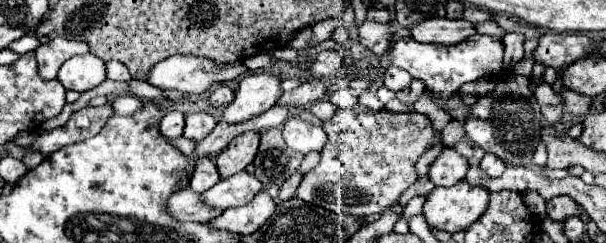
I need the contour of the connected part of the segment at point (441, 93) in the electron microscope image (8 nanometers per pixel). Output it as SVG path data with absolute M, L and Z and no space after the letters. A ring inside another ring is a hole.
M411 36L397 40L389 50L391 64L407 70L411 78L417 78L425 84L425 90L433 94L433 98L449 100L465 82L481 80L481 78L501 78L503 76L503 54L505 46L499 36L481 36L459 42L457 46L437 46L437 44L419 44Z

